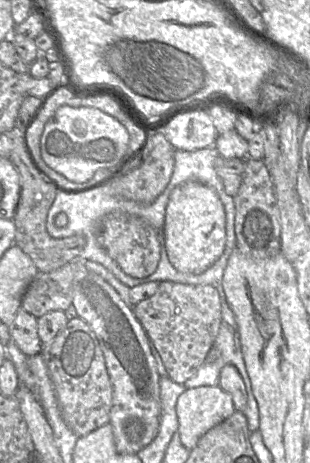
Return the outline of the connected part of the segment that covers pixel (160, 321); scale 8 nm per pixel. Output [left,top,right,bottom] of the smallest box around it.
[132,281,221,385]

